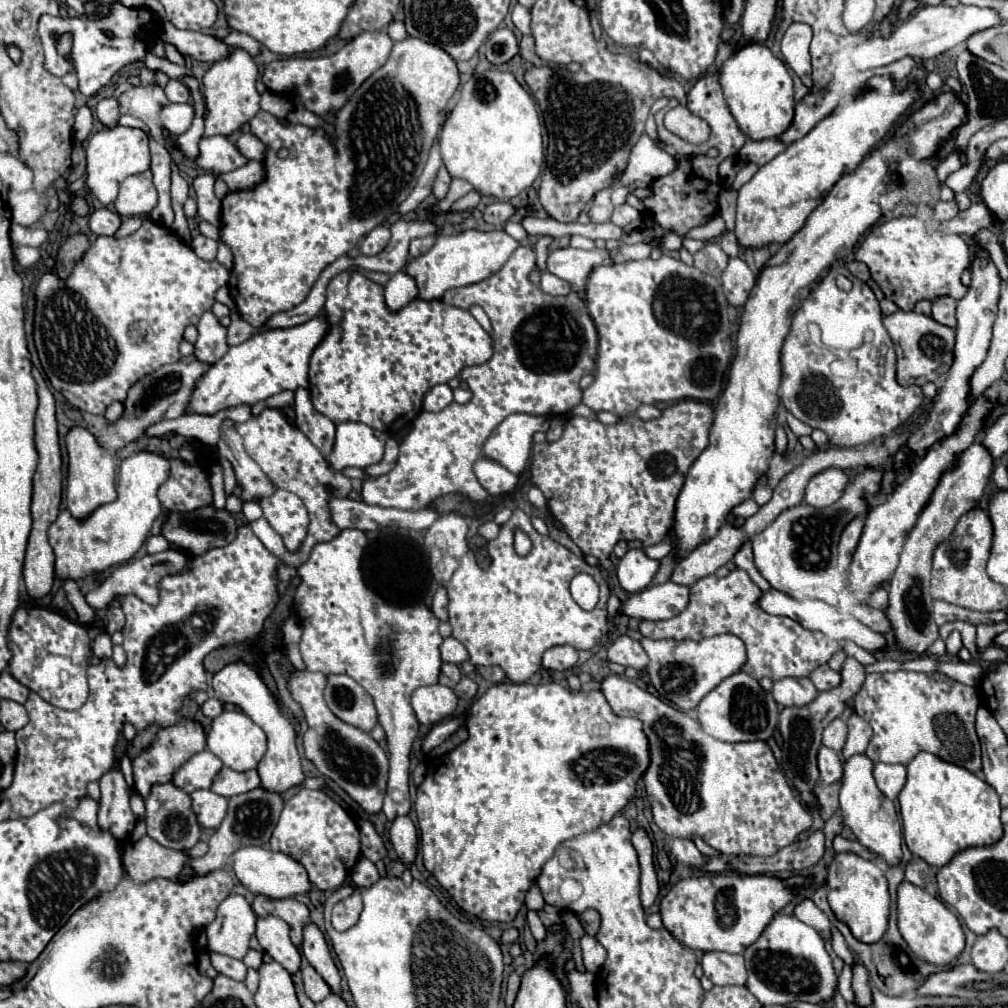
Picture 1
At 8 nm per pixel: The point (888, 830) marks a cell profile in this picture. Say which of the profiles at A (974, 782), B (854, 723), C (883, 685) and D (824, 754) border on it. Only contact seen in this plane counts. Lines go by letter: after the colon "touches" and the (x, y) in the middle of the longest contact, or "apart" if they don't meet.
A: touches (901, 829)
B: touches (853, 754)
C: touches (869, 758)
D: touches (842, 770)

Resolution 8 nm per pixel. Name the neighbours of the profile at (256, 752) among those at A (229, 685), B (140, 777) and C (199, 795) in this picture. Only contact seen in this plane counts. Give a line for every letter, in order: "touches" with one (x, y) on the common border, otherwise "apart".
A: touches (263, 732)
B: touches (205, 740)
C: apart

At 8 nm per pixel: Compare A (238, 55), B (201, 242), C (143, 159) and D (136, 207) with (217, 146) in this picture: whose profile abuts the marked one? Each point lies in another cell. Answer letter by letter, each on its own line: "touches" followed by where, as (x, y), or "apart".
A: touches (215, 135)
B: apart
C: apart
D: apart

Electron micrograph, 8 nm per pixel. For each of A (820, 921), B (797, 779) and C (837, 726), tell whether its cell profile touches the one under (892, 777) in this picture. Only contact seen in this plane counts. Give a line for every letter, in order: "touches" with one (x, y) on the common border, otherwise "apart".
A: apart
B: apart
C: apart

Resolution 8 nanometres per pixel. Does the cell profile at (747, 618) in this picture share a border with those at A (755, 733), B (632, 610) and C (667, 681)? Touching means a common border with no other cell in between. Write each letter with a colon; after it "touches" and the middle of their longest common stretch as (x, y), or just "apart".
A: touches (751, 676)
B: touches (672, 616)
C: touches (705, 637)

